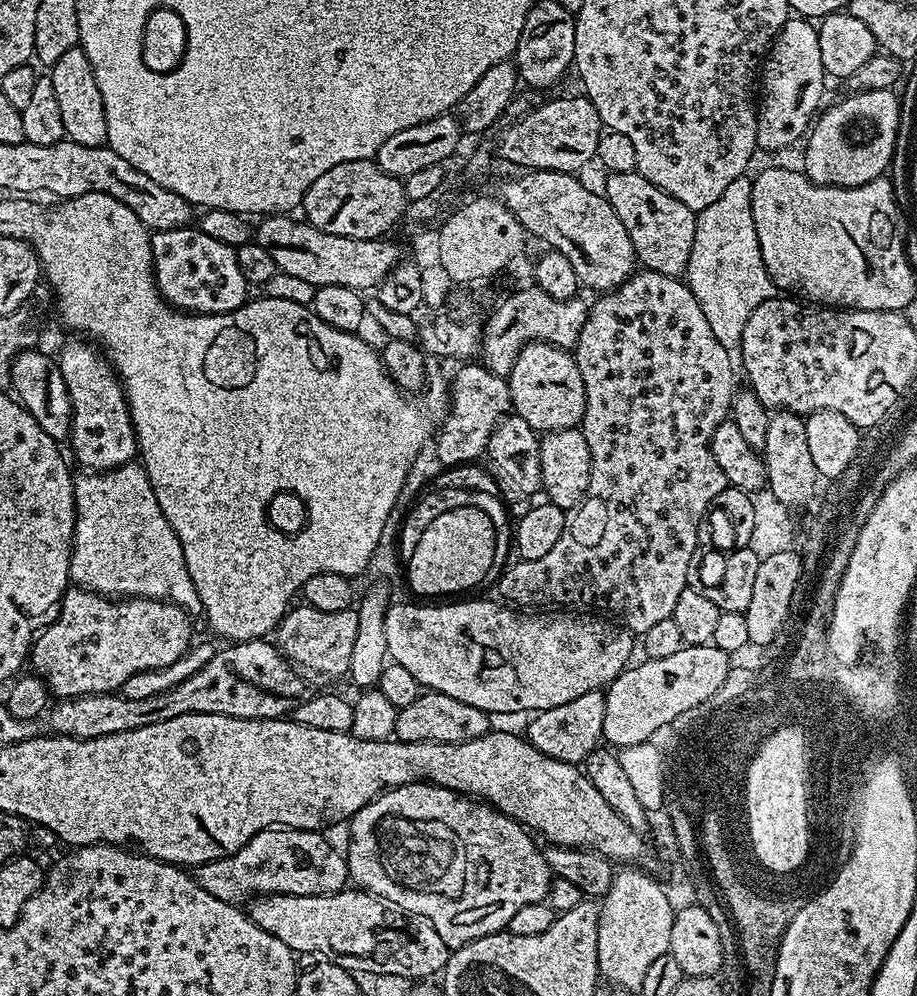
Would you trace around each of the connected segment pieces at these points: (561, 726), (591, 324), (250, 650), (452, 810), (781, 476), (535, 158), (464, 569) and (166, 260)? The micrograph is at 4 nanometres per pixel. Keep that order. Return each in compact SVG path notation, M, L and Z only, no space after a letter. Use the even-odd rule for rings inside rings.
M597 690L581 694L571 702L562 702L562 706L550 706L546 710L535 713L528 724L527 740L535 748L542 750L550 758L558 758L558 762L566 762L577 766L583 765L591 752L597 751L604 740L604 719L606 718L606 702L604 692Z
M637 270L628 277L626 282L622 282L616 288L612 289L611 292L597 295L595 299L596 304L594 300L594 303L588 309L586 326L582 326L582 334L578 334L578 342L574 349L578 374L582 374L582 382L586 386L586 410L584 411L584 419L582 421L582 431L586 438L586 446L590 446L590 458L592 459L592 473L590 474L588 491L584 499L576 505L571 515L565 519L562 538L558 538L558 542L543 556L543 558L534 558L533 560L517 559L515 561L516 565L513 563L511 567L499 577L499 599L520 610L591 610L593 613L599 614L605 618L611 618L613 621L623 624L624 627L633 634L643 634L646 630L650 630L650 626L655 626L656 623L662 622L663 620L671 620L674 606L678 606L678 594L682 594L682 590L689 587L690 584L690 580L688 580L688 571L692 568L692 555L696 552L696 539L702 536L702 525L705 523L708 515L708 507L714 502L714 498L718 498L718 494L722 494L724 488L729 487L726 474L722 474L722 466L718 466L718 462L712 453L712 435L716 427L719 426L722 421L729 419L732 411L732 398L734 395L734 387L732 388L732 360L734 364L734 356L729 349L722 346L722 342L718 342L718 338L714 338L714 330L710 330L710 322L706 322L706 314L702 314L702 306L698 306L698 298L694 298L694 294L688 289L687 283L685 283L683 279L667 276L666 274L658 274L657 272L649 272L647 270Z
M271 639L241 640L224 646L197 672L177 682L165 692L153 696L120 696L124 694L90 694L73 696L53 703L46 713L47 731L57 736L76 736L89 740L110 734L122 734L154 722L166 722L191 712L222 714L243 720L278 720L314 695L300 676L295 664L287 660Z
M403 784L397 788L390 788L375 796L362 810L358 810L352 815L350 821L352 829L348 832L348 848L346 847L346 859L348 862L348 874L353 885L359 886L365 892L371 892L373 896L379 896L381 900L396 905L404 912L410 912L414 916L421 916L423 920L428 920L438 930L442 937L442 942L450 950L461 948L463 944L474 942L483 936L489 936L495 932L503 932L507 929L510 918L522 910L522 906L533 904L539 900L547 901L551 884L554 879L552 867L548 864L548 857L531 840L529 829L525 828L519 820L512 819L505 812L498 812L495 808L484 802L477 802L467 795L452 792L449 788L443 788L437 784Z
M773 411L770 427L766 430L766 446L762 449L764 465L768 467L767 489L784 503L789 510L796 510L812 500L816 492L818 473L810 446L806 443L806 419L799 412Z
M564 96L561 100L548 100L514 121L500 136L498 156L508 164L521 164L519 167L524 170L576 174L581 171L579 168L596 160L601 131L598 110L594 110L587 96Z
M448 512L424 532L424 540L416 548L416 560L406 565L408 584L420 596L444 598L447 592L464 592L472 580L479 581L488 560L492 560L492 527L488 520L480 512Z
M199 227L171 228L165 232L156 232L152 236L152 270L156 273L156 285L165 300L181 312L198 312L201 316L233 312L246 303L246 278L238 270L236 249L210 238Z

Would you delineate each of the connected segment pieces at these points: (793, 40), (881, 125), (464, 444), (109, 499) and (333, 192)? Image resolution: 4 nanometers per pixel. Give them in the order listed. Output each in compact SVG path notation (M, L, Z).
M790 18L785 22L763 61L762 84L763 80L764 97L759 97L756 114L757 149L776 152L791 144L799 145L821 107L826 81L822 50L818 50L818 28L811 19Z
M874 89L845 95L845 100L832 104L815 117L806 136L802 171L808 179L827 188L853 188L885 175L896 148L896 131L900 128L900 104L893 89Z
M464 362L450 380L450 399L434 436L436 456L441 465L471 464L487 453L490 434L498 422L512 412L510 386L505 377L486 370L479 362Z
M133 462L108 472L85 471L80 475L72 482L76 521L69 581L99 596L169 600L183 612L203 613L194 578L186 570L182 542L178 542L178 534L166 522L166 514L154 498L154 486L150 486L146 470Z
M375 159L355 160L333 166L315 180L314 186L306 190L302 212L307 223L326 234L379 240L387 237L396 223L399 225L403 221L409 203L401 177L383 172Z

